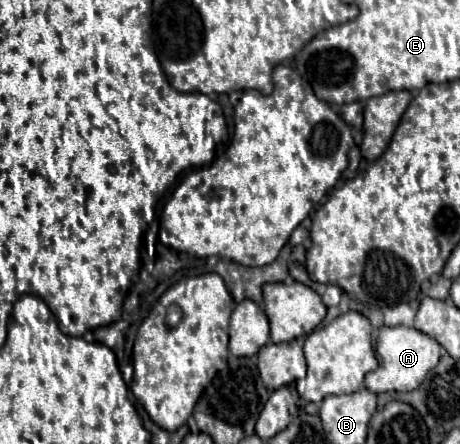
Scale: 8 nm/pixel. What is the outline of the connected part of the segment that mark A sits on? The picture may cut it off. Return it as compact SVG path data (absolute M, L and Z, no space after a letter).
M407 326L377 328L375 348L379 354L379 368L365 376L365 386L371 392L409 392L413 388L419 388L427 372L437 366L441 356L441 346L433 338Z

